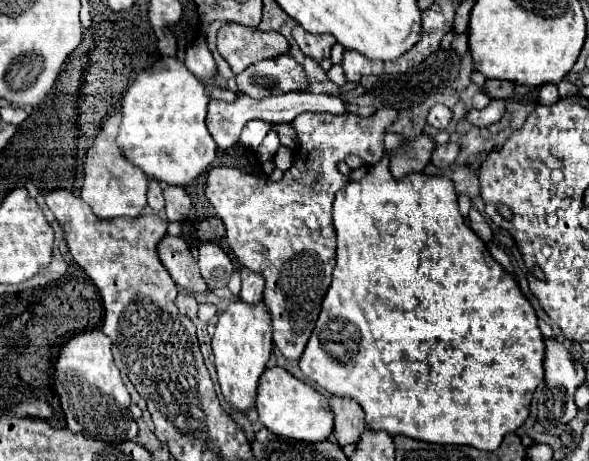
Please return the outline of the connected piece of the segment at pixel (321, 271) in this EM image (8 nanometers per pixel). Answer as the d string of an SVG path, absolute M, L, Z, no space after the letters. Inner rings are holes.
M380 110L368 118L356 114L320 116L314 112L306 112L296 116L296 120L292 122L298 132L298 146L294 152L294 164L290 170L284 172L284 178L280 182L244 174L236 168L212 168L208 174L204 194L214 206L216 214L222 218L226 226L228 244L234 250L240 264L264 276L266 288L262 300L272 316L274 344L288 360L298 360L302 356L306 342L314 330L314 324L318 320L324 294L332 282L332 270L336 264L336 230L332 224L332 202L334 194L346 186L346 176L338 172L336 164L342 162L348 154L354 154L368 164L380 162L384 154L384 134L394 120L396 114L390 110Z

